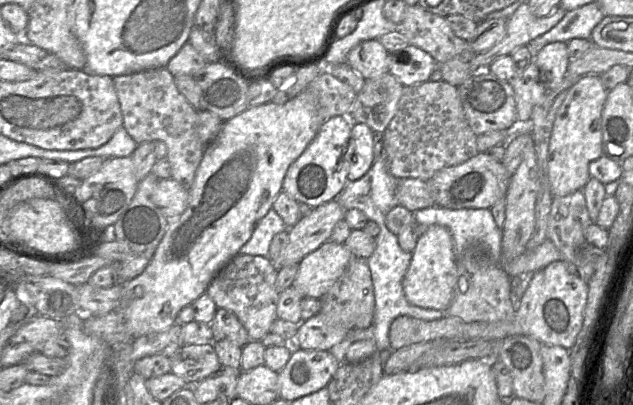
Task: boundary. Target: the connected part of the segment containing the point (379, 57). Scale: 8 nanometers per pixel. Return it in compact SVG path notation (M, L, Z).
M377 39L365 40L347 54L347 64L364 79L389 72L389 52Z

